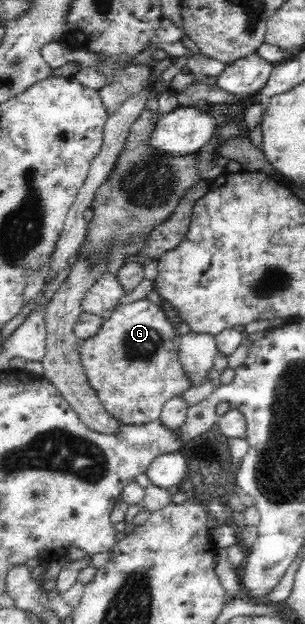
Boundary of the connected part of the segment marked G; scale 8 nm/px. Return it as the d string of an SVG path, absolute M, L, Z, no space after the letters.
M142 298L106 316L94 337L80 342L79 358L86 379L105 410L121 425L154 423L159 419L166 401L180 397L190 387L177 358L176 341L177 336L164 310Z

